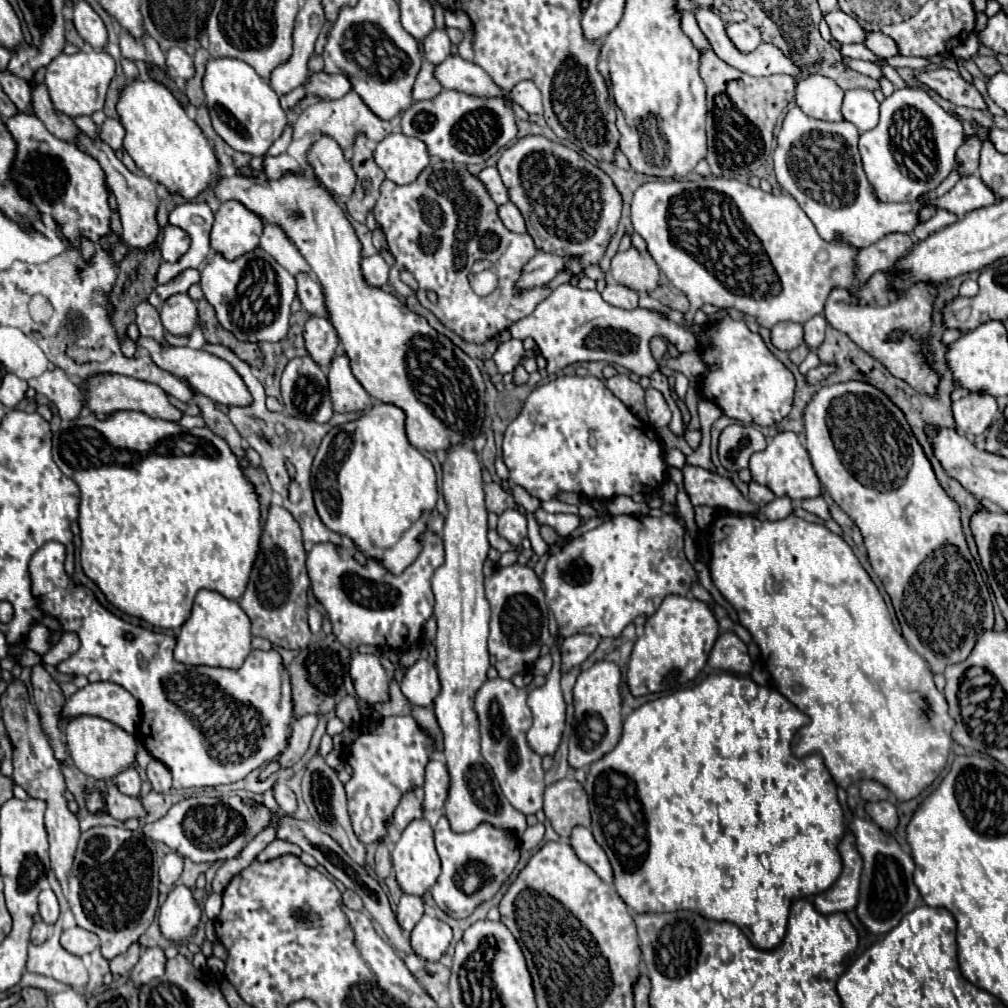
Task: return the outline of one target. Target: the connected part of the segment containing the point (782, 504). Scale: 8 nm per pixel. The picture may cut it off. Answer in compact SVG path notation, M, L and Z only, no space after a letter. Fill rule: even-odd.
M776 498L766 508L762 508L762 512L758 512L758 518L780 520L780 518L786 518L788 514L792 514L792 500L790 498Z

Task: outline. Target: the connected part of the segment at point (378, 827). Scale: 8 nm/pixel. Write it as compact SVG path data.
M384 716L380 724L372 724L368 732L362 732L356 736L356 740L350 744L346 762L352 766L352 776L344 784L346 796L348 796L348 812L352 818L352 828L356 836L364 842L378 842L388 834L388 822L394 816L396 806L400 804L402 796L424 786L424 768L434 752L434 740L418 726L414 716Z

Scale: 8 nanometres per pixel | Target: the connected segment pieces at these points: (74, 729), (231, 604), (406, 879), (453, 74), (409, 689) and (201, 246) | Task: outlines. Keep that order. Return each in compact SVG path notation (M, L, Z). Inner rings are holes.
M78 716L70 720L64 728L66 740L68 740L68 750L74 766L96 780L110 780L116 778L120 772L136 766L136 754L138 754L138 742L134 734L122 730L120 726L96 718L96 716Z
M200 590L192 616L184 622L180 628L180 634L176 636L176 648L174 648L174 658L182 664L198 666L218 666L218 668L240 668L250 654L252 634L250 634L250 618L246 612L240 608L236 600L228 600L218 592L212 590Z
M414 820L408 824L408 828L402 832L400 840L394 844L392 864L394 864L396 880L398 880L398 886L402 888L402 892L422 896L424 892L428 892L434 886L434 882L440 874L440 858L434 848L432 826L426 820Z
M458 54L448 56L442 64L436 66L434 78L442 88L458 90L474 96L504 96L506 90L500 90L490 76L474 62L460 58Z
M418 660L404 674L400 684L402 694L416 706L432 706L434 698L440 692L440 678L434 662Z
M176 206L170 212L170 226L176 226L184 230L190 236L190 248L188 252L170 266L160 266L158 270L158 282L164 284L172 280L176 274L180 274L186 268L200 268L200 264L206 260L210 252L210 228L214 222L214 212L210 206Z

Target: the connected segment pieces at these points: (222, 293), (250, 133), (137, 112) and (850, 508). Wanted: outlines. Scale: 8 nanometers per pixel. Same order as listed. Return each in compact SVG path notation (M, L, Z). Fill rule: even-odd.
M254 248L236 260L214 254L200 270L200 288L204 298L214 306L218 322L234 332L238 340L278 342L286 336L290 304L296 296L296 278L262 248Z
M236 58L208 60L206 74L202 78L202 88L206 94L206 108L210 112L214 130L238 152L262 156L286 128L284 118L286 114L280 106L276 92L268 86L264 78L256 74L254 68L250 68L242 60Z
M152 78L130 80L120 90L116 112L126 130L124 150L146 176L158 184L164 184L172 194L180 194L186 200L196 198L204 188L210 186L210 176L214 170L218 170L216 154L198 124L186 116L182 104L164 84Z
M850 380L824 386L812 396L812 400L804 408L804 428L812 466L830 498L860 528L870 564L892 600L906 642L920 656L926 658L932 672L944 672L948 664L962 662L972 652L978 638L986 630L994 630L994 608L980 568L968 550L958 504L938 484L932 464L928 462L922 446L914 438L904 412L876 386L864 380ZM894 462L906 462L904 476L900 476L902 466L896 466Z

